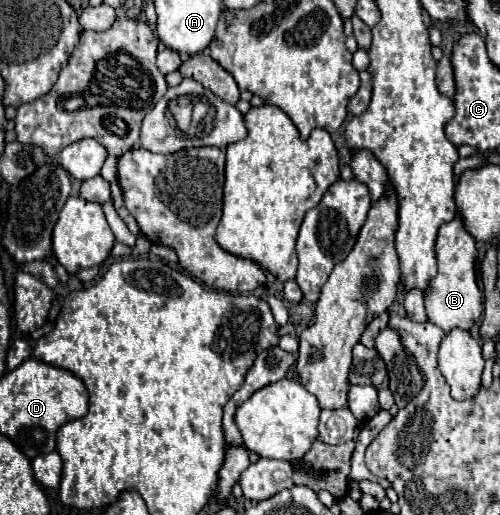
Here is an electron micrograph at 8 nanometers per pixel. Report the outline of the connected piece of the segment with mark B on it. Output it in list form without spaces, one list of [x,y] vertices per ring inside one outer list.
[[[459,216],[453,222],[447,222],[439,228],[439,236],[435,242],[437,256],[437,276],[431,278],[427,294],[425,294],[425,312],[427,320],[439,326],[445,334],[453,328],[471,330],[473,324],[483,314],[483,298],[475,280],[475,238],[467,234]]]

